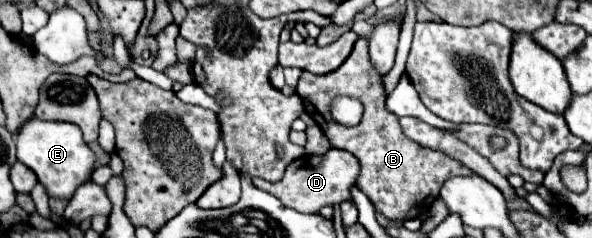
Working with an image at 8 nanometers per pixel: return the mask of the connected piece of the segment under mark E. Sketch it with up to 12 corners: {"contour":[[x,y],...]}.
{"contour":[[32,118],[18,160],[50,198],[90,182],[94,152],[80,128]]}

